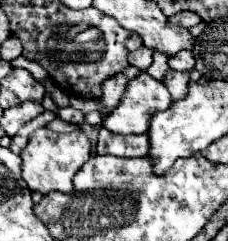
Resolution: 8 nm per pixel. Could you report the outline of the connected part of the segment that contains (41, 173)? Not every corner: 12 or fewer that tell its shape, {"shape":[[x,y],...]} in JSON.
{"shape":[[42,128],[22,150],[32,192],[72,192],[90,158],[82,132]]}

